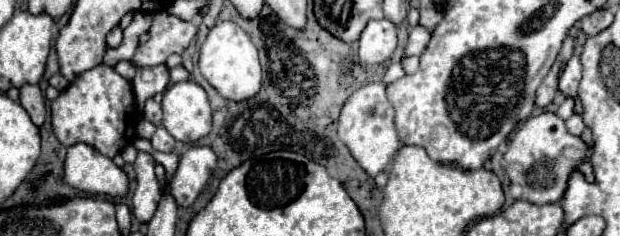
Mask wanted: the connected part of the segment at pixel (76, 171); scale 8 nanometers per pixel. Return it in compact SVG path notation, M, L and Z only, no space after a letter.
M84 143L68 147L64 179L72 187L90 195L126 197L128 193L128 175L116 167L110 157Z

